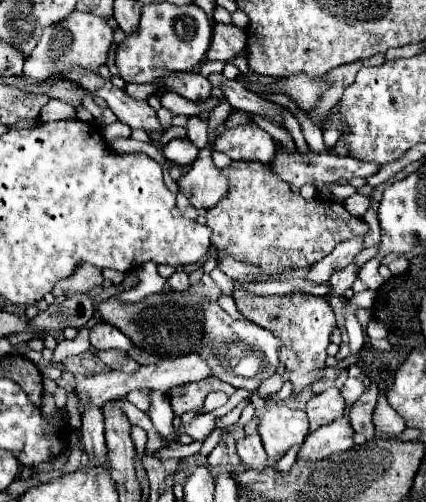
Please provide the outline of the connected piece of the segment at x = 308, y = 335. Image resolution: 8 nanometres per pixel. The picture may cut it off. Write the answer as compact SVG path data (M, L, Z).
M218 251L218 269L224 271L232 283L234 283L234 301L238 311L270 329L274 333L274 337L278 337L282 341L282 349L280 349L280 359L286 363L286 369L292 371L290 381L294 383L294 393L300 395L306 389L310 389L310 385L314 383L314 369L324 367L324 361L328 357L326 349L330 345L330 335L336 329L336 319L334 319L334 311L328 303L326 297L320 295L310 295L304 293L300 289L288 293L288 295L254 295L246 289L246 285L250 283L260 283L266 275L262 275L262 271L258 271L258 267L252 267L250 263L242 261L242 259L234 259L234 255L230 255L228 251Z

